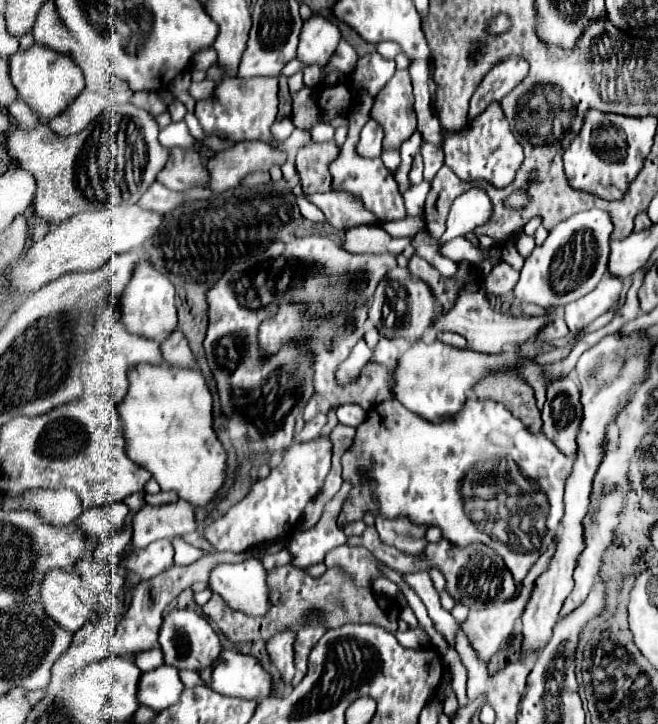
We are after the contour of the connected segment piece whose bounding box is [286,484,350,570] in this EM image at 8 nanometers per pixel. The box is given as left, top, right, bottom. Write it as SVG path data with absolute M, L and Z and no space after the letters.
M342 484L342 490L326 504L324 514L322 514L320 522L314 528L310 528L310 530L296 530L290 536L290 540L286 544L286 550L292 556L290 564L294 568L306 570L308 566L322 562L324 556L332 548L346 544L346 534L338 530L338 526L334 524L334 516L338 516L348 490L350 490L350 486Z

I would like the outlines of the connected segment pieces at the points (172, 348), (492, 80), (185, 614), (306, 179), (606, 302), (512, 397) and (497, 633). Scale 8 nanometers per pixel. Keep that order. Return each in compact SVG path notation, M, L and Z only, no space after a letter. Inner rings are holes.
M174 330L166 336L166 340L162 340L160 344L160 352L166 364L170 366L190 366L196 368L196 360L188 348L188 342L184 338L184 334L180 330Z
M508 56L506 60L502 60L500 64L496 64L480 82L480 86L476 88L472 100L470 100L470 112L468 112L468 122L456 130L450 132L444 128L442 136L448 138L450 134L462 134L466 128L470 128L472 120L482 114L490 104L500 102L524 76L528 74L528 64L524 58L518 56Z
M172 610L168 616L164 616L162 626L158 630L158 642L164 652L164 662L174 668L186 668L186 670L202 670L220 654L220 640L206 618L202 618L194 610Z
M334 142L310 144L298 150L296 168L302 178L304 194L332 190L332 176L328 166L338 158L340 148Z
M606 274L594 292L586 294L582 300L576 300L574 304L568 304L564 320L570 332L576 334L578 330L594 322L598 316L606 314L618 302L620 292L622 292L622 280L614 278L612 274Z
M494 372L474 384L474 396L480 400L494 400L504 404L518 420L530 428L530 432L540 432L542 420L540 410L534 402L534 390L512 372Z
M554 544L538 558L538 562L536 562L536 564L532 566L532 570L528 572L522 582L522 592L520 592L518 598L508 600L506 604L496 604L496 606L484 608L484 610L472 610L472 612L468 614L468 618L466 618L466 622L462 622L462 630L464 630L464 634L466 634L468 642L470 642L470 646L476 650L478 660L482 660L484 664L490 662L490 658L500 650L504 638L514 630L514 624L516 624L516 620L522 616L524 606L526 606L526 602L528 602L528 594L530 594L530 590L533 589L536 578L538 578L538 576L542 574L542 570L548 566L548 560L550 560L552 554L554 554Z

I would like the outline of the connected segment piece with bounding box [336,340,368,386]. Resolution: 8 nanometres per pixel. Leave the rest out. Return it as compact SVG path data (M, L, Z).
M360 340L360 342L352 348L350 356L338 366L338 370L336 370L336 382L338 382L340 386L342 386L342 384L346 386L346 384L352 384L354 380L358 380L364 364L368 362L368 356L366 356L366 352L364 352L362 348L368 348L364 340Z

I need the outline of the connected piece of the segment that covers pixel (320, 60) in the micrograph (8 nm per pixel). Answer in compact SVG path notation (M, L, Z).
M312 16L304 22L296 58L304 66L328 66L340 44L340 30L322 16Z

